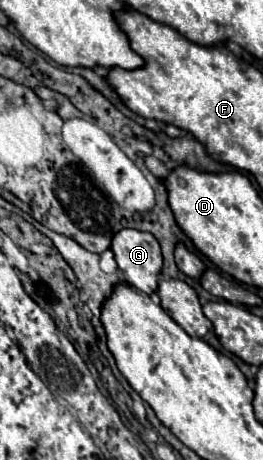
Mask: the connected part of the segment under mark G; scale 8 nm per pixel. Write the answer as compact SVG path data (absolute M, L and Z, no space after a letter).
M122 229L114 235L110 249L114 251L118 269L128 285L148 295L158 289L162 253L152 233Z

